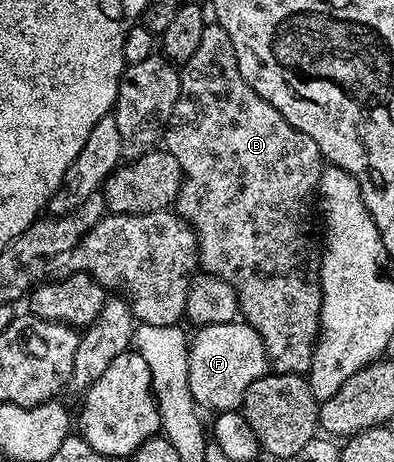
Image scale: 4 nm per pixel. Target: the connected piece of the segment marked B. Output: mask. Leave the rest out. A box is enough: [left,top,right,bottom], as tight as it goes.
[164,22,324,374]

